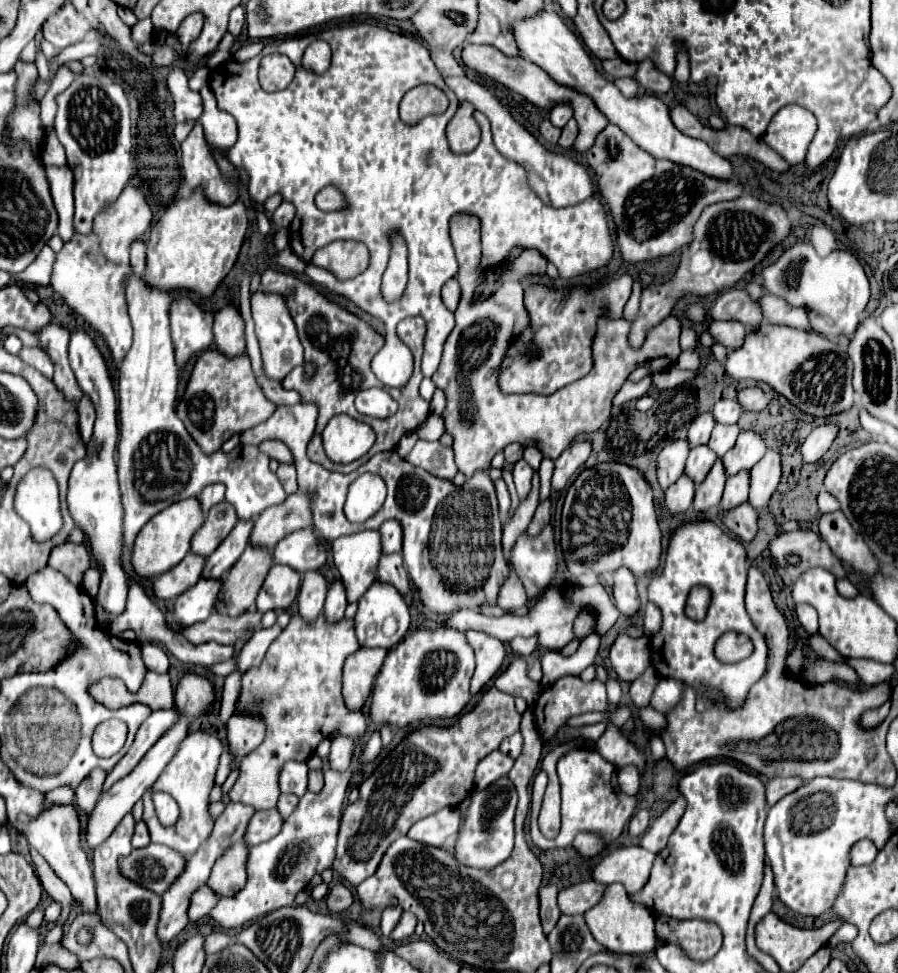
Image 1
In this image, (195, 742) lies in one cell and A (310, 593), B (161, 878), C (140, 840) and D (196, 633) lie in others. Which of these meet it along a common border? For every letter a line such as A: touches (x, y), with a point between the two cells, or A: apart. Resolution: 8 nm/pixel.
A: apart
B: touches (171, 848)
C: touches (148, 830)
D: apart

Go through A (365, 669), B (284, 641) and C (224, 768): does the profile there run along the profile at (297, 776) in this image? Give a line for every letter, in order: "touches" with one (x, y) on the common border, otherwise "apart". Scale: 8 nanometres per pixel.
A: apart
B: touches (281, 771)
C: apart

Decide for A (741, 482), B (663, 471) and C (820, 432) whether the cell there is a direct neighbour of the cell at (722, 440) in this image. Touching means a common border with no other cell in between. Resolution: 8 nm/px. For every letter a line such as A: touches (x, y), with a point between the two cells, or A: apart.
A: apart
B: apart
C: apart

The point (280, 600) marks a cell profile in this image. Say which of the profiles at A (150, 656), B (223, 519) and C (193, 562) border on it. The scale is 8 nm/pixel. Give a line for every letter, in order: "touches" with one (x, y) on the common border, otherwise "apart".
A: apart
B: apart
C: apart

